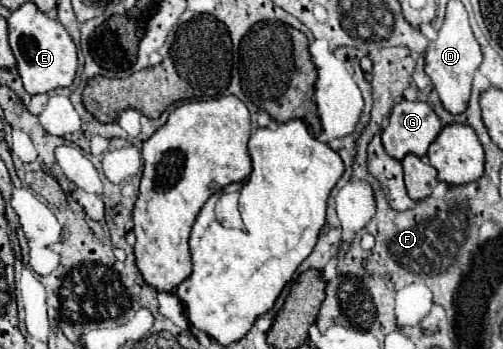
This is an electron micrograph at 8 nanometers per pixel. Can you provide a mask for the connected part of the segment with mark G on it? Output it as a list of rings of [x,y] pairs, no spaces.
[[[403,99],[403,101],[399,101],[399,103],[391,109],[389,123],[387,123],[387,127],[383,129],[383,133],[381,133],[381,141],[383,141],[385,151],[387,151],[393,159],[397,159],[397,161],[401,161],[401,159],[403,159],[405,155],[409,155],[409,153],[413,153],[413,155],[417,155],[417,157],[423,157],[423,155],[427,153],[427,147],[429,147],[429,145],[435,141],[435,137],[441,133],[441,129],[443,129],[443,125],[441,125],[437,113],[433,111],[433,107],[431,107],[429,103]]]

